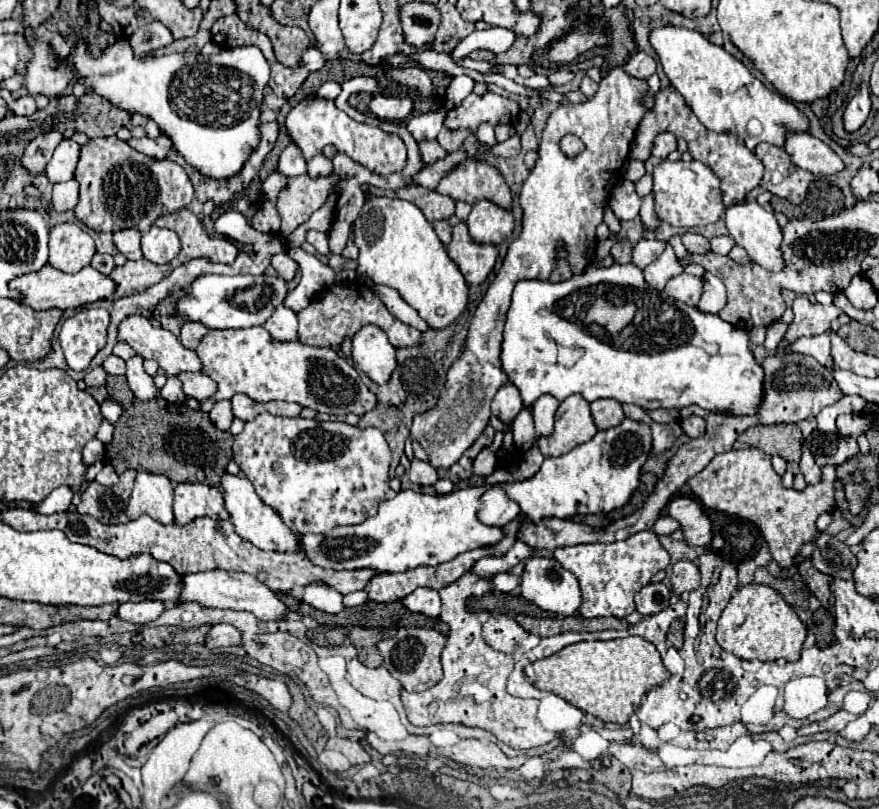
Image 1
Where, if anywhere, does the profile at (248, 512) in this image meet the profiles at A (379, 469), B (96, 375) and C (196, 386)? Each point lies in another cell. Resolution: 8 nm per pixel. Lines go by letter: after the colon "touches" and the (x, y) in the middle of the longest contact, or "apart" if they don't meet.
A: touches (268, 505)
B: apart
C: apart

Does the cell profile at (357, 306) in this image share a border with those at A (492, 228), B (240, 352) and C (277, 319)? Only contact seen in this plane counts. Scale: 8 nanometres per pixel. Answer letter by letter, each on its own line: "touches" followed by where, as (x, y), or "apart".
A: apart
B: touches (316, 345)
C: touches (297, 326)

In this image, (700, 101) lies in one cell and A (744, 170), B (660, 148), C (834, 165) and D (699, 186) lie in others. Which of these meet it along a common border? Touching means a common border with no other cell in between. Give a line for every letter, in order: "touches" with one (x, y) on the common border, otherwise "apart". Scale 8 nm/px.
A: touches (704, 124)
B: apart
C: touches (792, 130)
D: apart

